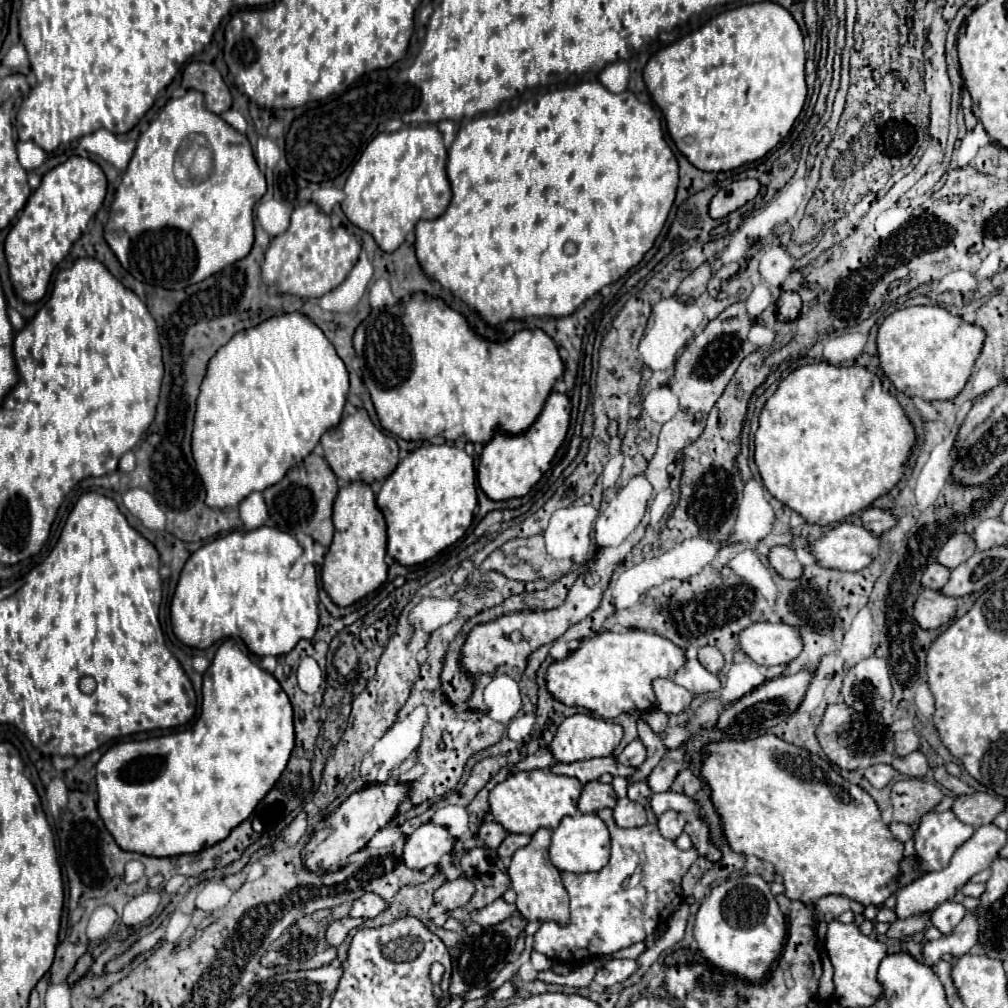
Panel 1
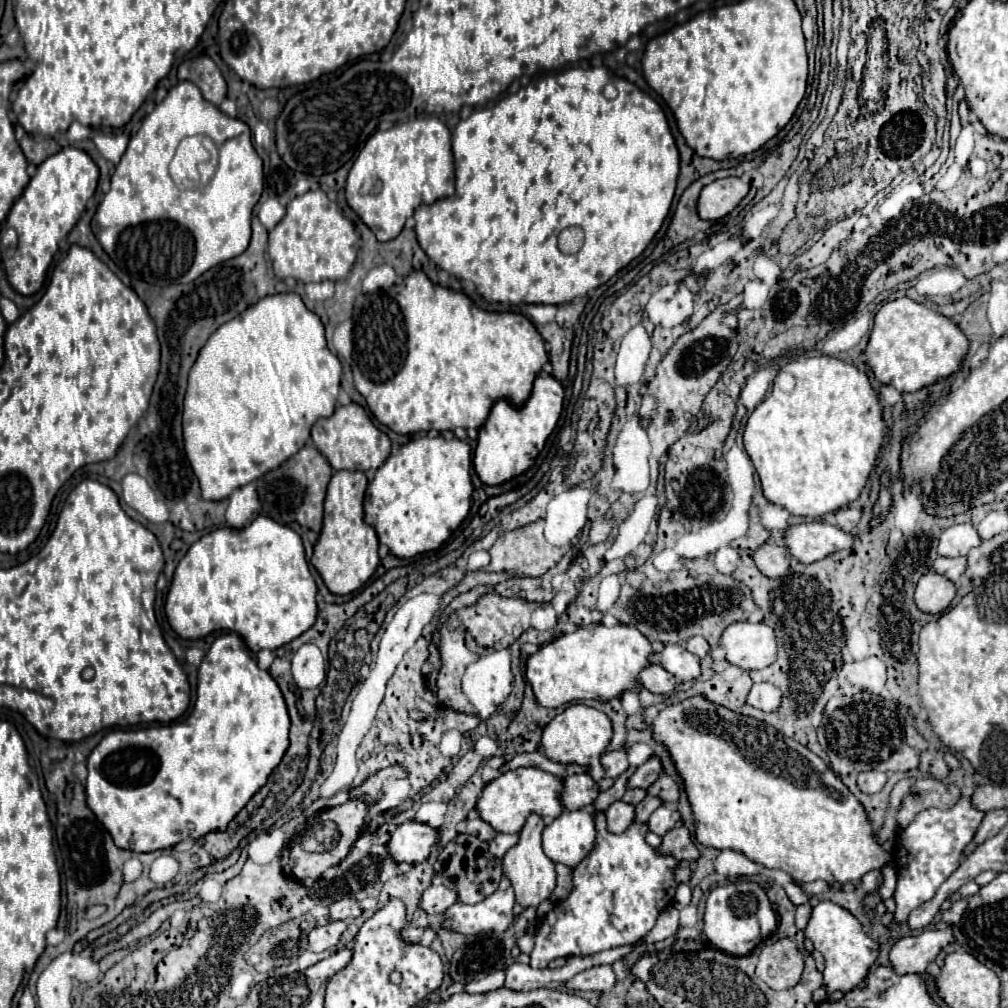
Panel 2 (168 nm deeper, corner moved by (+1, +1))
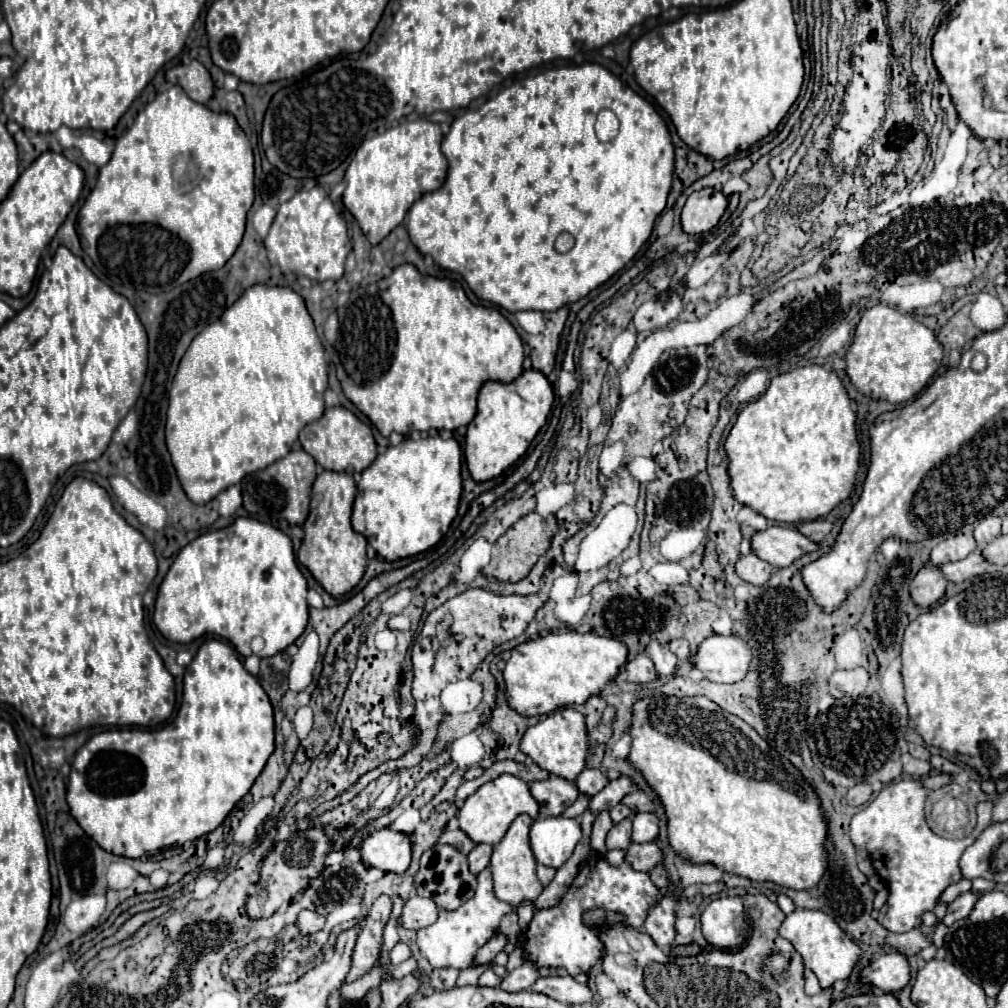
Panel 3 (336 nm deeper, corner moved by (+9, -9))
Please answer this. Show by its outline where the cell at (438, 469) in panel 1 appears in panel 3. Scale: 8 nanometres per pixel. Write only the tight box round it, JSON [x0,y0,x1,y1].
[352,436,462,562]

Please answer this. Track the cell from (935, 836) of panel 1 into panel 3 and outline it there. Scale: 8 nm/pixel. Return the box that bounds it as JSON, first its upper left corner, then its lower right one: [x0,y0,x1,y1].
[850,778,992,932]

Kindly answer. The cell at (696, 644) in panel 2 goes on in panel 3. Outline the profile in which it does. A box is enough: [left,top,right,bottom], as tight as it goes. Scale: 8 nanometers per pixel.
[670,638,690,660]

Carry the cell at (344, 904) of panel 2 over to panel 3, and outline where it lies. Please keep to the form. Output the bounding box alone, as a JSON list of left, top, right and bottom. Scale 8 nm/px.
[296,910,324,936]

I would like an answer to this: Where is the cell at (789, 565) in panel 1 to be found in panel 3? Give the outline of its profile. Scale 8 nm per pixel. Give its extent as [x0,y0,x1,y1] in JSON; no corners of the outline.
[736,554,774,586]

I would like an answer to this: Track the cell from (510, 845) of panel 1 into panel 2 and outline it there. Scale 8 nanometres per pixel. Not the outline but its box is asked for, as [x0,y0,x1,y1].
[488,834,518,858]

